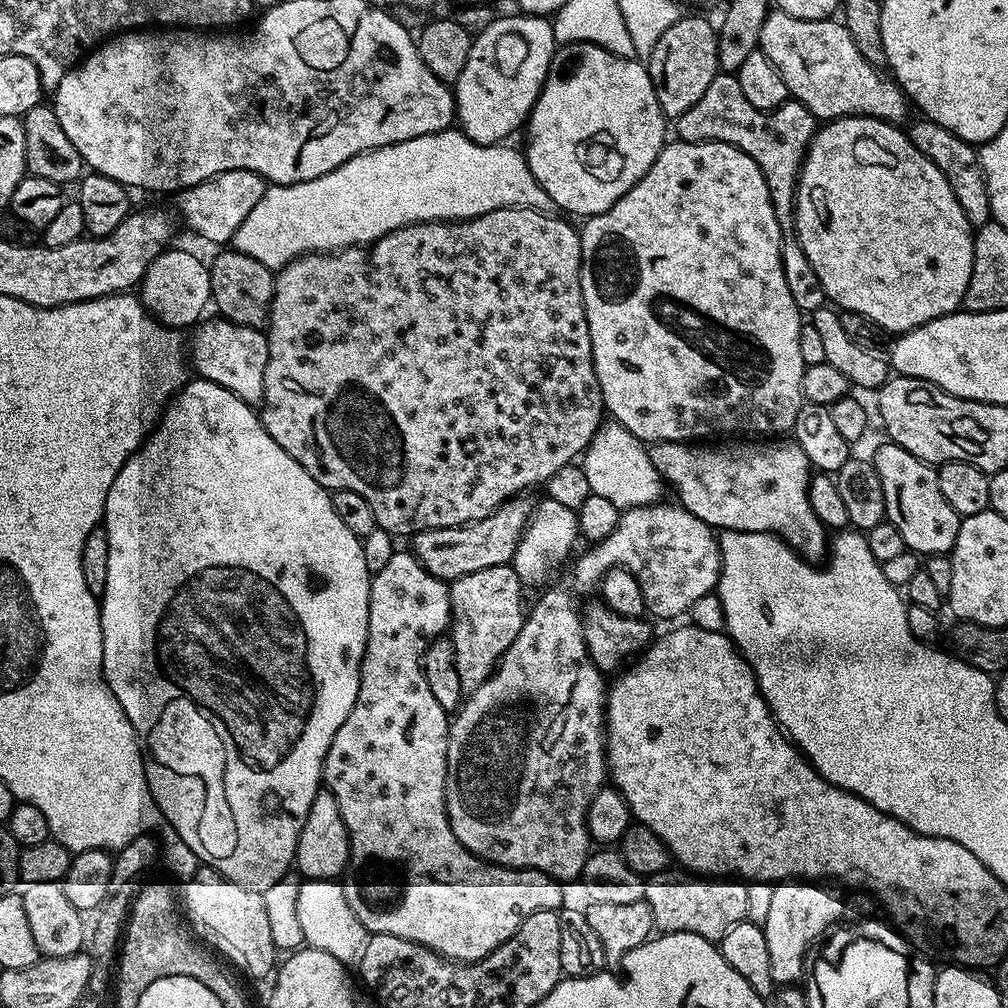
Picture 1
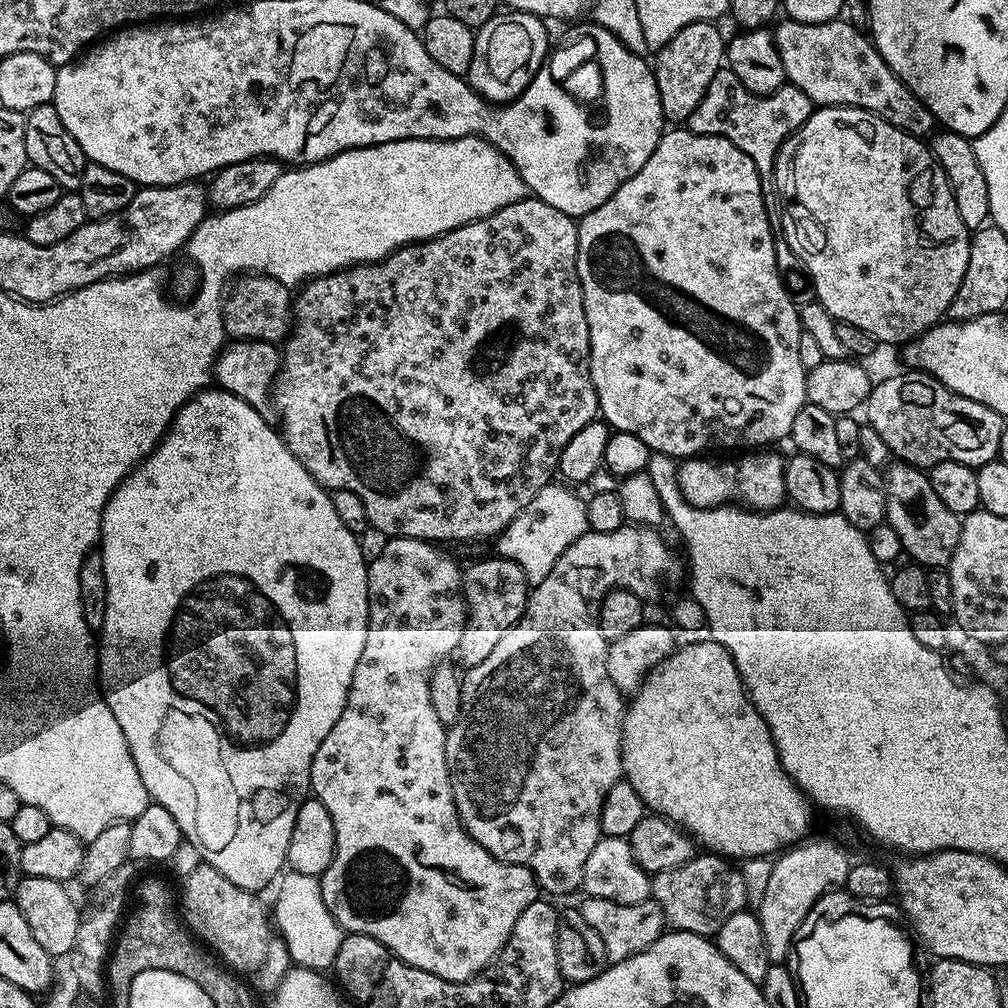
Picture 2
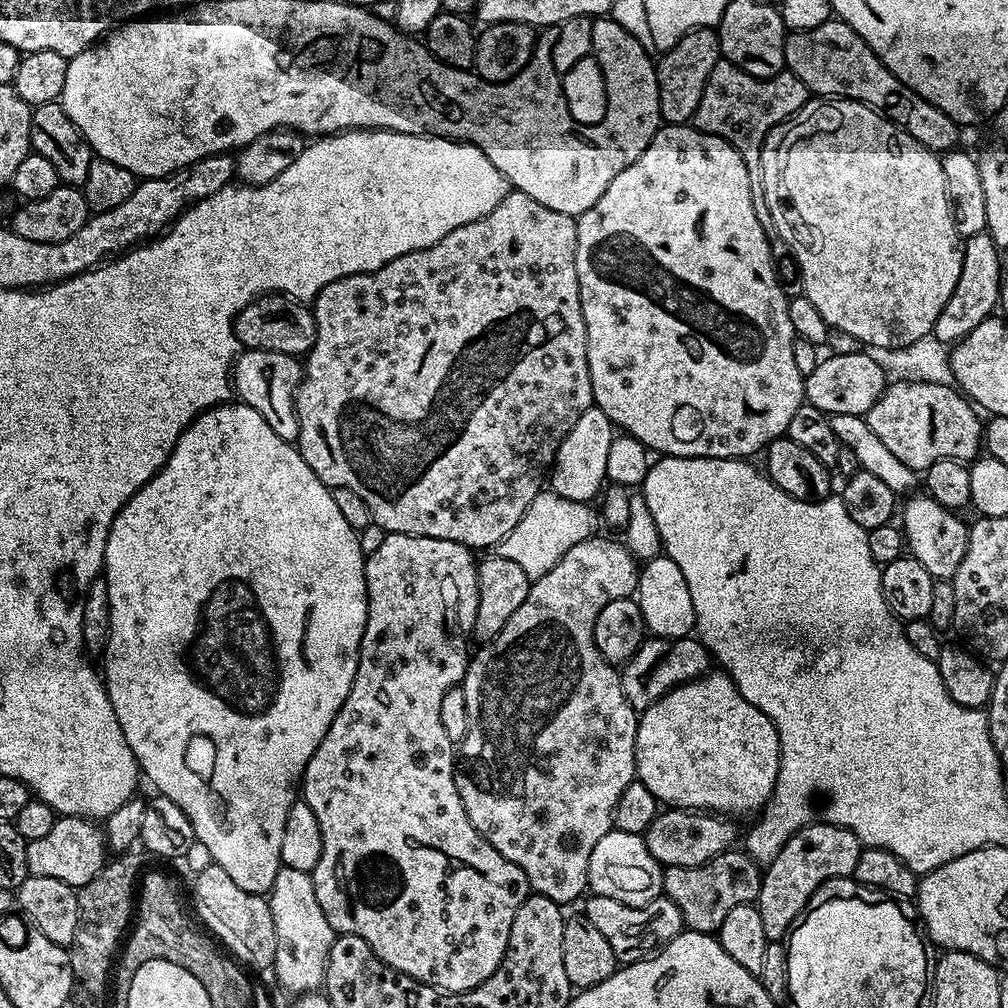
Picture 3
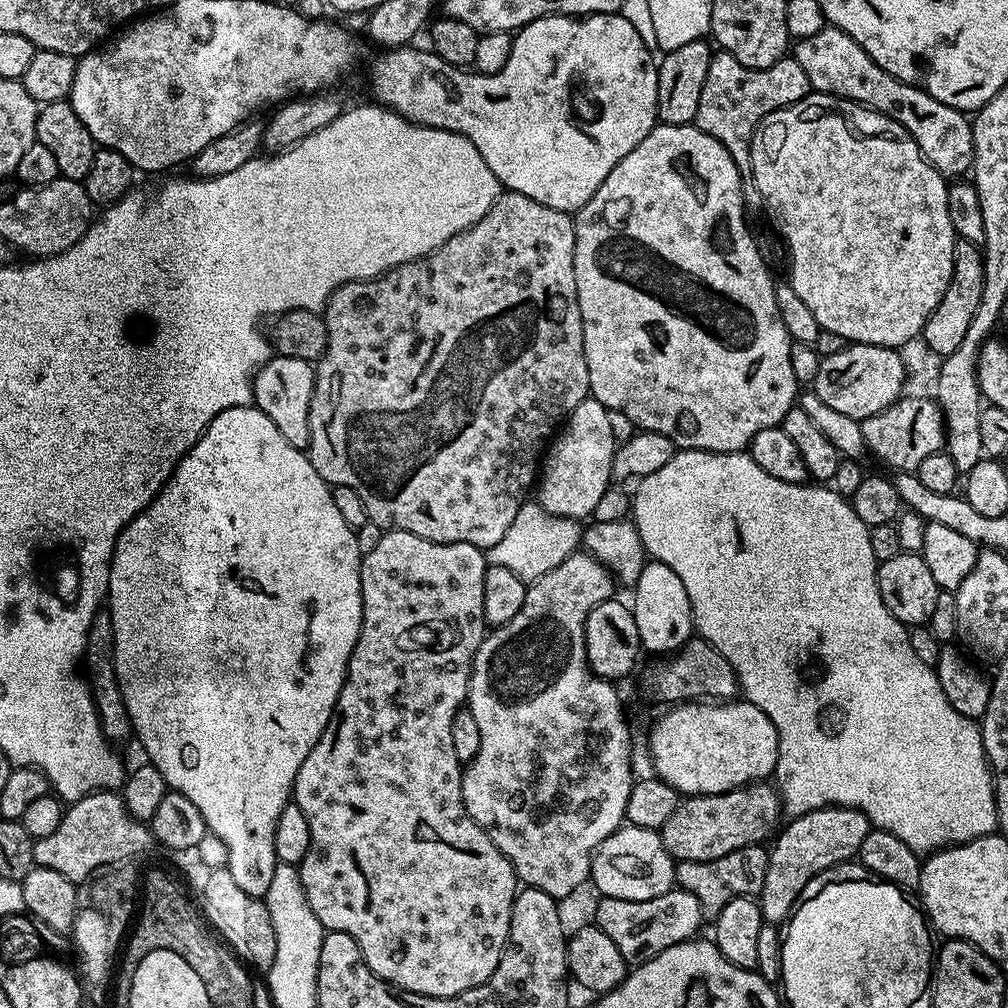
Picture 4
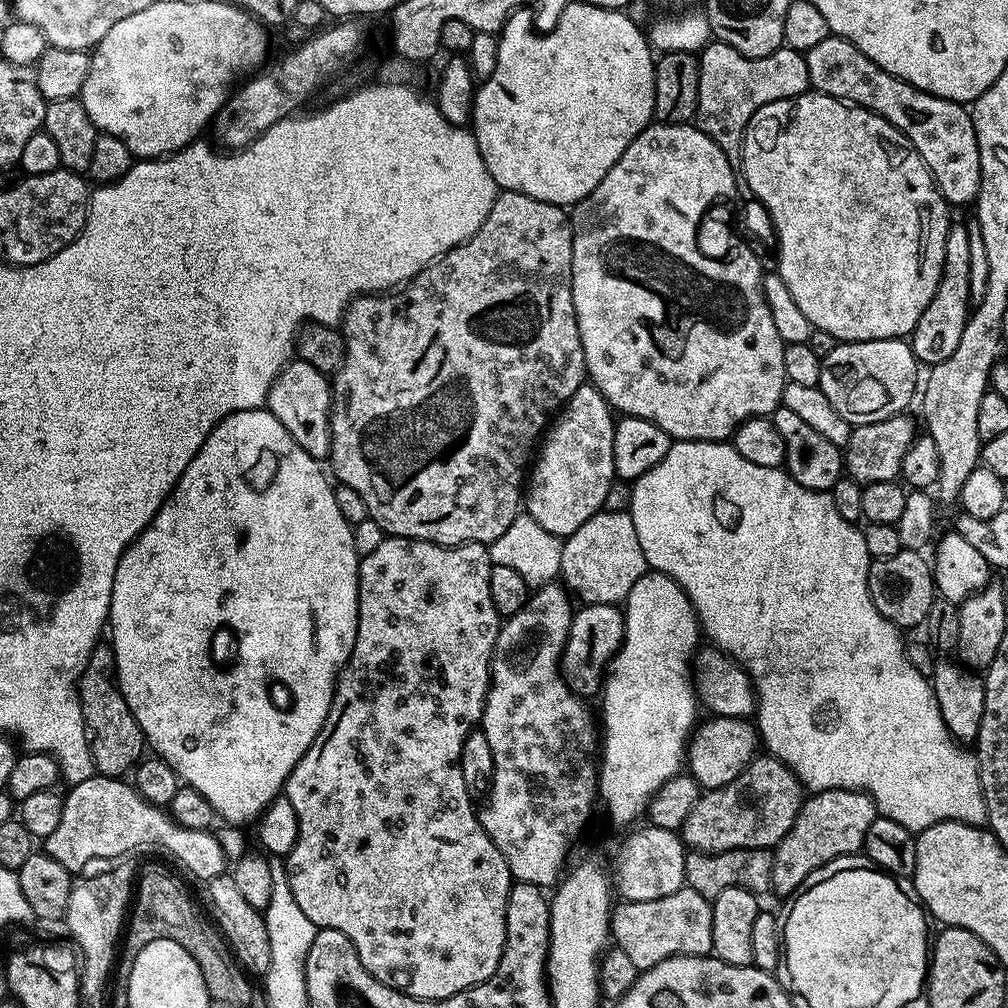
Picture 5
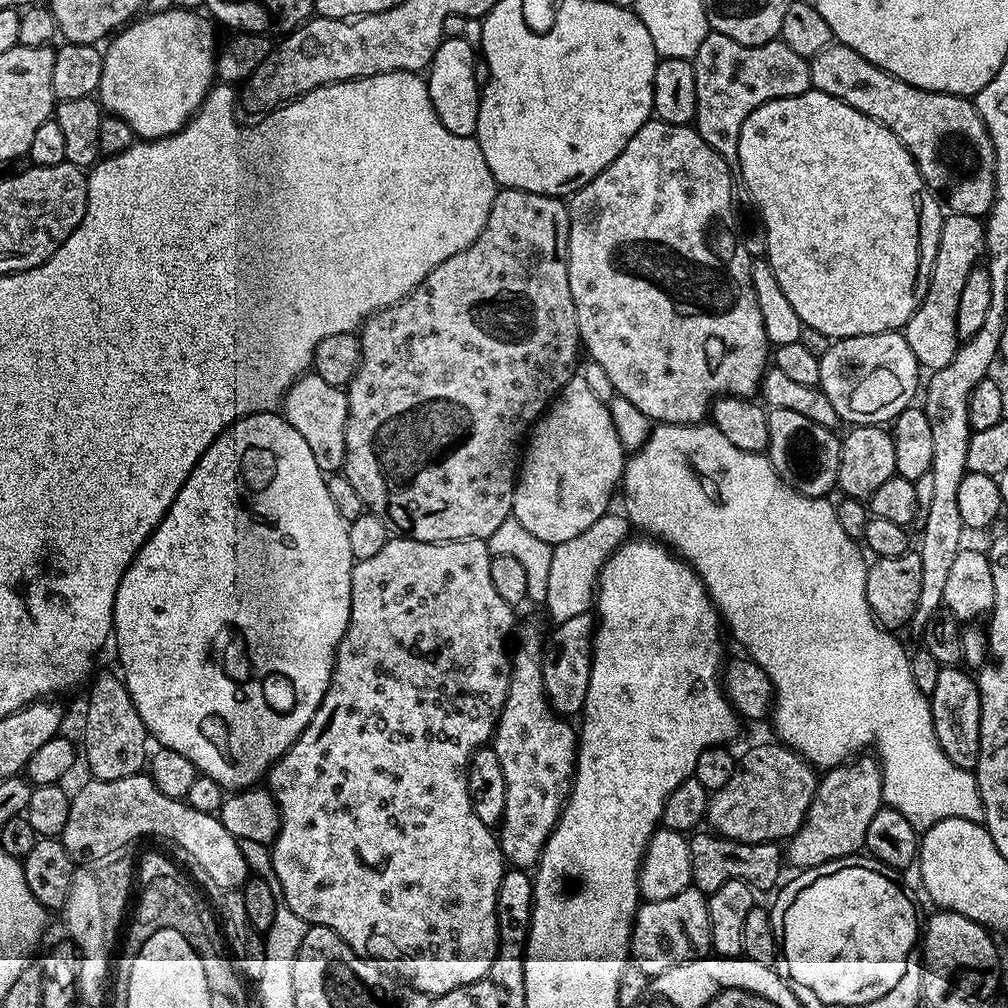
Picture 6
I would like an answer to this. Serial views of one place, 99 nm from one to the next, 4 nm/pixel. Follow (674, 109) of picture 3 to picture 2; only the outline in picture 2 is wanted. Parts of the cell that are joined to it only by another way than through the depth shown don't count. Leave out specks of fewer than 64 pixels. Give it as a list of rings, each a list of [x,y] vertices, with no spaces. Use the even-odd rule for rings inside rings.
[[[699,20],[685,28],[678,28],[655,53],[656,85],[665,121],[687,122],[690,114],[694,114],[694,106],[702,102],[706,86],[710,86],[714,74],[718,74],[718,70],[725,63],[726,36],[723,36],[716,27],[715,23]]]

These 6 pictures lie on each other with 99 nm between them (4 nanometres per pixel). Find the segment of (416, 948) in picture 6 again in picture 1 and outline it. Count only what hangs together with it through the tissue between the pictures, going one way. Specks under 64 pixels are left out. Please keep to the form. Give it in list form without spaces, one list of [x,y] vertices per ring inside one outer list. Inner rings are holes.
[[[397,550],[390,562],[386,562],[383,570],[371,573],[372,589],[370,590],[370,602],[368,603],[368,637],[364,647],[364,657],[360,663],[360,685],[358,686],[358,698],[346,714],[346,722],[338,726],[338,734],[334,734],[334,742],[330,742],[330,750],[326,750],[324,759],[324,774],[322,777],[323,787],[338,802],[338,810],[344,819],[344,825],[348,831],[348,866],[342,876],[346,902],[350,910],[354,910],[354,918],[362,922],[362,926],[369,934],[381,932],[382,934],[394,934],[398,938],[406,938],[410,942],[418,942],[426,946],[430,951],[445,956],[447,960],[455,960],[462,964],[475,964],[476,961],[486,958],[502,942],[506,942],[516,933],[518,926],[530,914],[539,912],[556,912],[565,903],[564,888],[561,881],[555,880],[544,872],[533,868],[505,868],[498,864],[490,864],[474,855],[458,838],[454,838],[454,830],[450,830],[450,822],[446,814],[446,798],[444,787],[446,786],[446,774],[448,773],[448,730],[450,727],[449,713],[445,712],[438,701],[434,699],[434,693],[430,686],[426,686],[424,677],[424,649],[438,636],[445,635],[452,623],[452,611],[450,610],[449,585],[440,580],[434,574],[430,574],[420,565],[418,558],[408,550]]]

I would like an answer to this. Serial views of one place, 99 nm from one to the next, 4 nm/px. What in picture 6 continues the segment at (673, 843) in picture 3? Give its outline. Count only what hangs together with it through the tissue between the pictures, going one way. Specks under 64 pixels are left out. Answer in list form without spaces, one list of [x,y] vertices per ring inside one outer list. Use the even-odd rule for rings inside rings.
[[[783,742],[776,744],[756,744],[744,756],[744,768],[737,767],[724,785],[715,789],[708,798],[706,824],[715,835],[728,840],[750,842],[751,844],[770,844],[787,841],[800,829],[810,802],[816,793],[818,772],[804,757]]]

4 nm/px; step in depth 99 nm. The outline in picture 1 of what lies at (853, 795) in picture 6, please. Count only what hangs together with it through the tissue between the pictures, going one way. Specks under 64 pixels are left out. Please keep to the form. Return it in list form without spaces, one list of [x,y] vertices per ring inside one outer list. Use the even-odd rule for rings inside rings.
[[[799,879],[785,880],[777,883],[774,887],[774,899],[770,905],[770,910],[766,917],[766,922],[762,925],[766,934],[766,947],[770,950],[770,974],[773,985],[795,985],[800,975],[805,975],[806,961],[809,959],[808,947],[823,934],[827,933],[844,916],[845,901],[839,900],[832,892],[824,889],[825,885],[820,882],[801,882]]]

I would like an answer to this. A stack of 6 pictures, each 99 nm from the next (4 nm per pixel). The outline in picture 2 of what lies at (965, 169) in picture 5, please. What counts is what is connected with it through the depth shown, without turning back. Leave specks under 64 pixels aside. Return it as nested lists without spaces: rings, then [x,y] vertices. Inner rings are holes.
[[[787,18],[781,21],[780,25],[779,23],[775,25],[774,35],[776,49],[784,63],[787,83],[798,86],[798,90],[802,90],[802,94],[806,94],[806,98],[810,98],[813,105],[826,108],[861,108],[867,112],[874,112],[886,122],[898,126],[904,132],[909,132],[911,136],[924,138],[933,131],[932,112],[927,108],[929,105],[916,97],[898,79],[894,70],[886,66],[886,62],[878,54],[876,45],[865,33],[864,36],[860,33],[863,31],[857,25],[844,18],[827,20],[821,24],[807,24]]]

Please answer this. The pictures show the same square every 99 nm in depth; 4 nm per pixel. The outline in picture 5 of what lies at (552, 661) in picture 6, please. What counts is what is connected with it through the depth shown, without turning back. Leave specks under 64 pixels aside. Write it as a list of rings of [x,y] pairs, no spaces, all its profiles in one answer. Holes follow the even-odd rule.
[[[584,604],[572,613],[560,670],[568,689],[581,698],[595,697],[601,691],[612,657],[624,640],[624,614],[615,604]]]

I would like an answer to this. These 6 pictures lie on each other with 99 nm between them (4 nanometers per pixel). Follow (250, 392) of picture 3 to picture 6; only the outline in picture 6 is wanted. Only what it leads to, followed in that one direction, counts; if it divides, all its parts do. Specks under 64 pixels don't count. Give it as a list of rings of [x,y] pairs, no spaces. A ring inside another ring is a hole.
[[[315,374],[297,378],[284,396],[282,415],[285,420],[306,438],[314,453],[314,462],[326,474],[336,474],[344,467],[346,458],[346,418],[348,417],[348,393],[345,389],[330,386]]]

